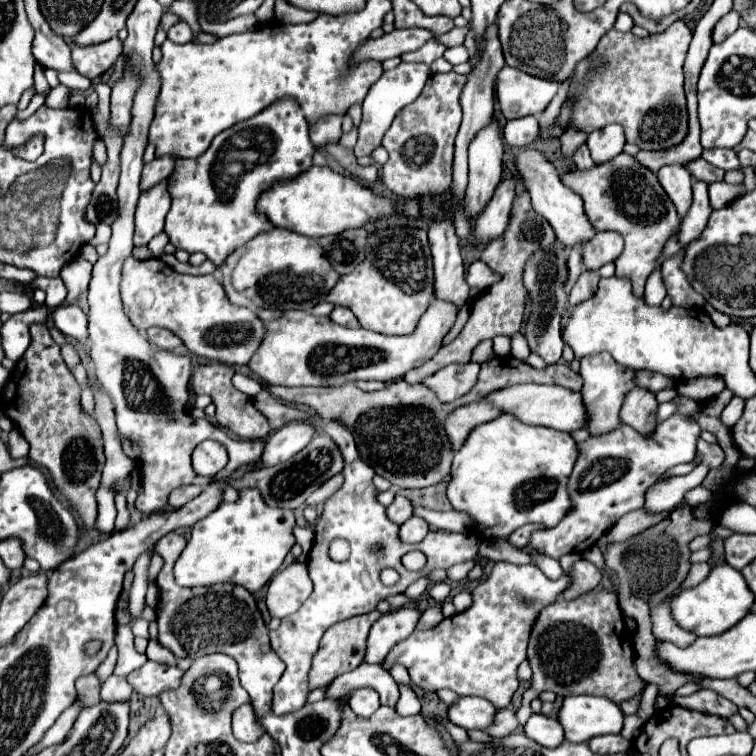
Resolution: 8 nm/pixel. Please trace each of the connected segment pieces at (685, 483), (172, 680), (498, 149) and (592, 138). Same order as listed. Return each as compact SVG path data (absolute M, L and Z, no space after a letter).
M698 464L690 474L686 476L674 476L674 478L664 478L658 484L650 486L646 492L646 508L650 512L664 512L672 510L688 490L694 486L700 486L706 474L710 472L710 466Z
M146 662L142 668L134 670L126 676L128 684L142 696L158 696L168 688L176 688L180 684L180 676L184 672L178 666L166 666L158 662Z
M492 118L468 146L470 178L466 188L466 216L476 218L492 198L496 186L502 180L502 156L504 140L500 136L498 120Z
M608 124L600 130L594 130L588 134L588 148L592 152L592 160L596 164L612 160L612 156L620 154L624 150L626 138L624 138L624 128L620 124Z

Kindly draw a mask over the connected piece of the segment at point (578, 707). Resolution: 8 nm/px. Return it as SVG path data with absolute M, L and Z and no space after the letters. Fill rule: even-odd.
M568 696L558 714L566 740L588 742L602 734L620 734L624 714L620 704L604 696Z

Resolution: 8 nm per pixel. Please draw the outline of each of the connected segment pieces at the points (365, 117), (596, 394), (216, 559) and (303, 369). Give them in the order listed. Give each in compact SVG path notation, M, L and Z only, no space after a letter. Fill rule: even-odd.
M402 62L398 68L394 70L388 70L384 72L368 90L364 102L362 102L362 124L358 128L360 136L358 136L358 142L354 146L354 154L357 158L362 158L363 156L368 156L372 152L372 148L377 148L381 145L382 138L385 131L390 128L394 116L410 102L414 102L426 80L430 76L430 68L426 64L408 64L408 62ZM376 142L376 144L374 144Z
M604 352L604 354L594 354L594 356L584 356L582 364L580 364L580 376L584 378L584 388L582 388L584 404L588 404L588 408L592 408L592 424L588 424L592 436L610 432L612 428L620 426L618 412L622 408L626 394L636 386L634 370L618 364L616 360L612 360L612 356L608 356Z
M240 490L238 502L220 504L216 512L192 526L192 536L176 560L174 580L182 588L232 582L254 594L272 580L294 546L292 528L294 514L290 510L270 508L264 504L260 492Z
M434 300L420 318L416 332L408 336L384 336L364 328L344 328L328 316L318 318L308 310L286 310L280 318L264 324L264 340L250 358L248 368L276 386L344 386L354 380L392 382L440 350L442 338L452 328L456 314L458 308L454 304Z

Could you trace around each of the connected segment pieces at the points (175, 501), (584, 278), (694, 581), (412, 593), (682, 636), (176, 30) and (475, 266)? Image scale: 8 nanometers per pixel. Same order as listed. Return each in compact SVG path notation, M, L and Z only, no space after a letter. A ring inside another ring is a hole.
M184 486L184 488L178 488L170 496L170 508L182 508L186 502L190 502L192 498L196 498L200 492L202 492L200 486Z
M584 270L580 274L580 278L576 280L576 284L572 286L572 290L570 290L570 296L568 296L570 308L574 308L580 302L586 302L588 298L592 298L594 292L596 292L596 288L598 288L598 280L600 280L600 274Z
M702 562L702 564L694 564L694 566L690 568L690 572L688 572L686 580L682 582L680 590L688 590L688 588L698 586L698 584L708 576L708 572L710 572L710 566L708 566L706 562Z
M424 576L424 578L416 580L416 582L412 582L412 584L408 586L408 590L406 590L406 596L410 596L410 598L418 598L430 584L432 584L432 582L430 582L428 576Z
M668 600L664 604L652 608L652 632L656 632L658 640L672 642L680 648L690 646L698 638L694 632L688 632L676 624Z
M180 20L178 24L174 24L170 30L168 30L168 38L172 40L172 42L176 42L176 44L186 44L186 42L190 42L192 40L192 30L190 30L190 26L184 22L184 20Z
M476 260L470 264L470 268L466 270L466 282L470 288L484 288L490 287L494 282L501 279L501 276L494 273L482 260Z

